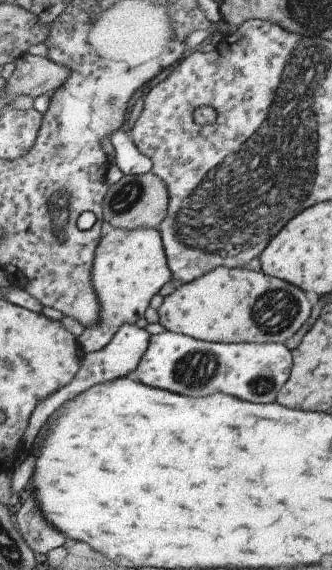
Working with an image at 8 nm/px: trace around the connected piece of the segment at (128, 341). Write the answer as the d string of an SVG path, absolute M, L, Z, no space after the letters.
M124 324L121 326L119 332L116 334L115 340L109 346L106 346L96 354L85 355L81 364L81 370L76 378L73 378L71 384L51 394L47 400L44 400L44 402L41 402L37 406L37 409L33 412L32 421L29 422L29 428L27 428L27 434L24 437L24 444L29 445L37 438L37 434L43 428L43 423L47 422L65 402L77 398L83 392L87 392L87 390L97 386L97 384L127 378L131 373L135 375L137 368L141 366L141 361L144 360L145 352L149 350L149 345L151 344L152 336L149 335L147 330L138 328L135 324Z

